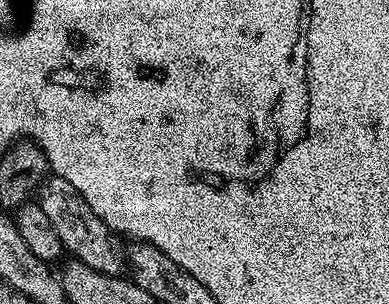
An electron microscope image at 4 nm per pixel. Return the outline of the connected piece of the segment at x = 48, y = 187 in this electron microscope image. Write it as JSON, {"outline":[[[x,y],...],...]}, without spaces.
{"outline":[[[55,174],[49,175],[46,182],[41,183],[38,189],[38,203],[42,214],[46,214],[46,218],[50,218],[54,231],[58,233],[58,238],[69,257],[78,259],[94,271],[107,276],[120,276],[123,268],[125,271],[125,253],[123,256],[119,246],[112,244],[113,237],[110,235],[108,227],[92,213],[90,206],[86,206],[86,202],[70,186],[70,182],[66,182]]]}

